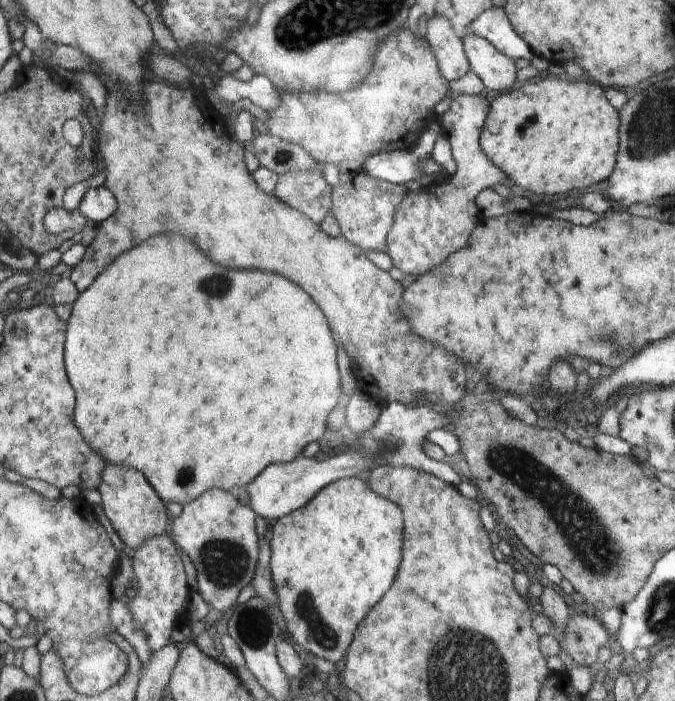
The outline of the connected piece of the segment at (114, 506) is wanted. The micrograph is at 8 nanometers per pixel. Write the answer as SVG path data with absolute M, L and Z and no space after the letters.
M107 462L103 483L97 491L102 495L100 502L105 515L127 550L133 551L140 548L147 538L168 534L167 528L171 518L166 510L165 502L138 470Z

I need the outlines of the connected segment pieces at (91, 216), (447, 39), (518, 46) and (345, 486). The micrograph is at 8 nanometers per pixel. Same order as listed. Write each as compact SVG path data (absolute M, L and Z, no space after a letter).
M104 185L89 188L77 207L86 220L95 222L97 226L103 220L110 219L118 208L115 194Z
M435 15L428 19L425 38L436 56L440 74L448 82L458 80L468 72L470 66L468 58L466 58L463 40L452 28L450 20L442 15Z
M488 8L476 20L472 20L465 34L474 34L488 40L494 48L503 52L510 60L526 58L532 60L534 54L528 43L516 34L503 8Z
M354 476L337 480L326 486L326 488L322 488L322 490L304 506L306 512L298 512L298 509L296 509L294 512L290 512L290 514L279 518L278 522L276 522L271 529L272 540L269 542L271 550L270 570L284 630L286 630L290 636L290 640L301 652L308 651L310 654L313 654L314 658L324 658L324 660L331 661L334 664L339 662L347 653L352 638L354 638L356 630L358 630L360 621L370 612L370 608L386 594L388 586L394 582L394 576L396 576L398 566L400 566L400 556L402 556L402 534L404 534L404 532L402 532L402 528L404 528L402 512L400 512L400 508L393 502L390 502L390 500L386 500L386 498L374 494L366 484L364 476Z

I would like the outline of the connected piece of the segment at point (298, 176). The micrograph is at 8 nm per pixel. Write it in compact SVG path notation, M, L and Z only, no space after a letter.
M286 170L278 176L274 195L279 201L294 208L320 225L330 214L332 206L331 186L318 170Z

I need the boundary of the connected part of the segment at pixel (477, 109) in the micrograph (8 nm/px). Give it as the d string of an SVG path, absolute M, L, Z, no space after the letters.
M461 93L450 102L444 114L437 116L442 135L451 146L457 170L451 180L440 179L440 184L432 182L430 186L421 186L419 192L408 192L400 200L394 224L386 236L384 253L404 275L424 276L460 250L482 218L480 208L476 206L476 196L485 188L492 189L496 184L510 182L480 148L480 136L488 113L489 102L486 98L480 94Z

